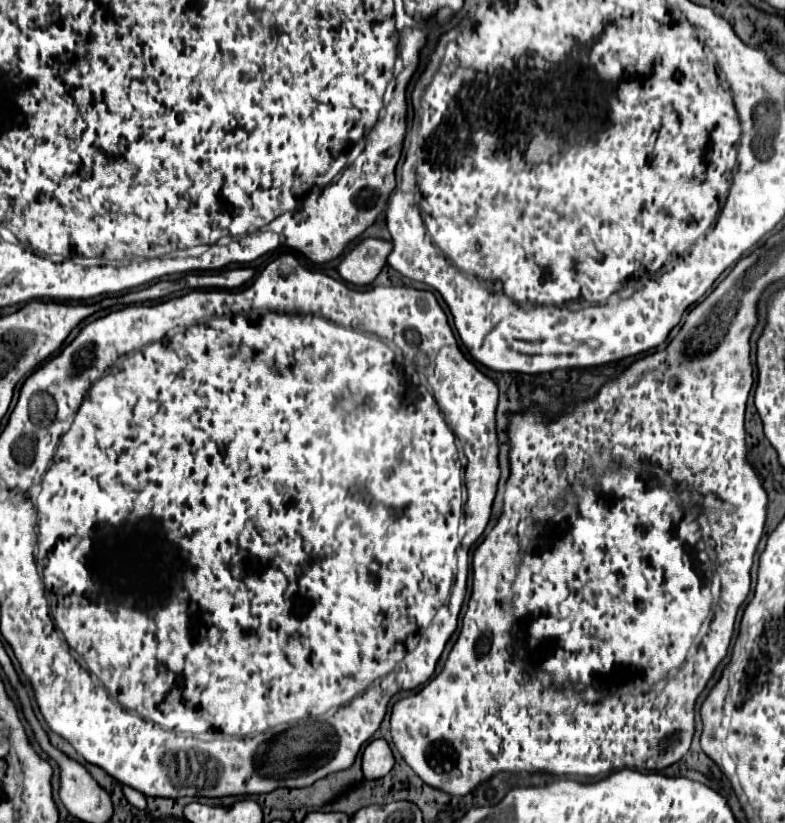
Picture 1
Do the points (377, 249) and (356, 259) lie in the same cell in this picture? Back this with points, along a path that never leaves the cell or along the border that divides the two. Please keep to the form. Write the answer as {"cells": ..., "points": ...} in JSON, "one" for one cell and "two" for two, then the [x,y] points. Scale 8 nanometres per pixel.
{"cells":"one","points":[[363,246]]}

